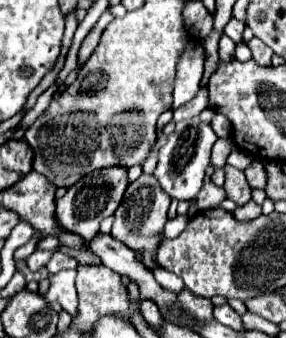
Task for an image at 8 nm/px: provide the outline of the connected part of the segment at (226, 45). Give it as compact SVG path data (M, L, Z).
M224 34L224 36L220 38L220 48L218 48L218 52L220 52L220 62L234 60L234 48L236 48L236 44L232 44L232 40Z

